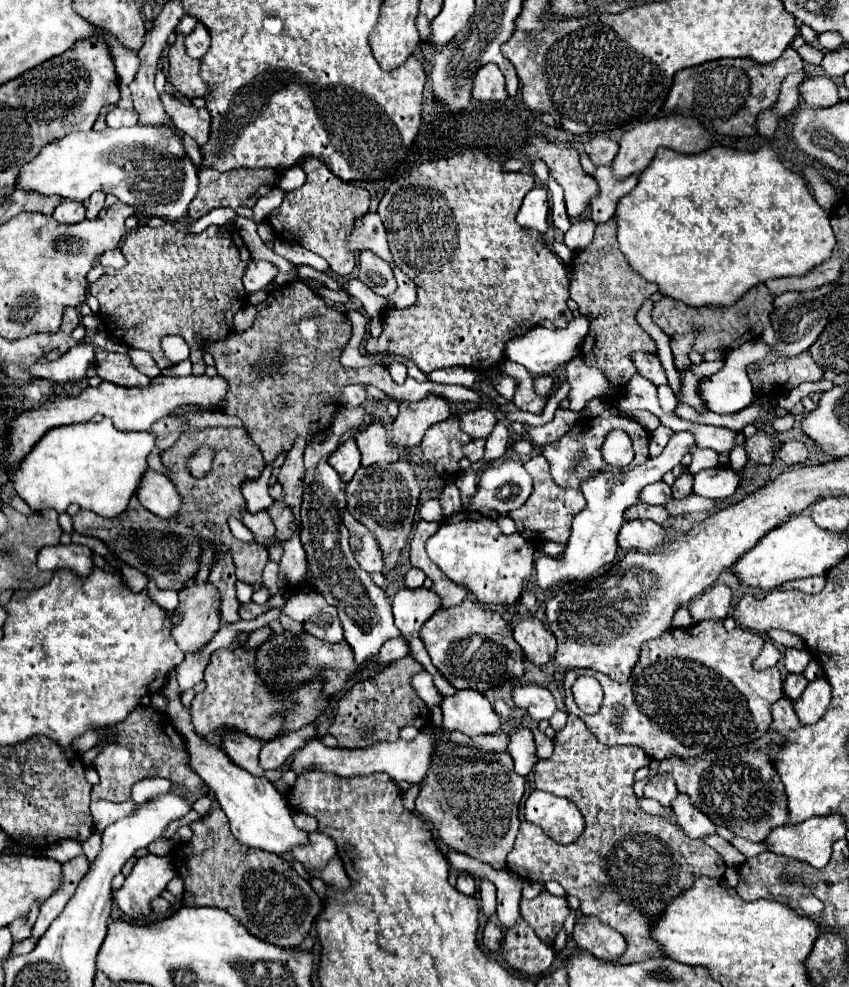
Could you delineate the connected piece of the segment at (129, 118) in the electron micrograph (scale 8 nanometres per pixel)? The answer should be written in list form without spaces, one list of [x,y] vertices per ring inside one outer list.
[[[113,108],[107,114],[107,126],[109,128],[121,128],[121,126],[133,126],[139,122],[139,116],[135,110],[121,110],[121,108]]]

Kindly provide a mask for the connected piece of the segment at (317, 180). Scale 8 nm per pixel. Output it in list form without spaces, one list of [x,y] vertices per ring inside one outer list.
[[[307,158],[301,166],[307,172],[307,182],[299,190],[285,194],[283,204],[267,218],[269,226],[283,242],[297,242],[311,252],[333,252],[333,258],[355,262],[355,252],[349,250],[347,242],[355,220],[369,212],[369,192],[357,184],[343,182],[317,158]]]

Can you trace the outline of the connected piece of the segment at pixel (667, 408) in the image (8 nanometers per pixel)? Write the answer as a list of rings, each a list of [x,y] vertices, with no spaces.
[[[659,386],[659,388],[657,388],[657,398],[659,398],[659,404],[661,404],[663,412],[675,414],[677,398],[675,398],[675,394],[673,394],[673,390],[671,390],[669,386]]]

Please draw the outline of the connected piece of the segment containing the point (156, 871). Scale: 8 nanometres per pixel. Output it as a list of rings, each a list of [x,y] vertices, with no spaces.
[[[143,856],[125,878],[125,884],[113,892],[113,900],[127,916],[135,920],[147,918],[153,914],[151,902],[161,896],[175,874],[177,872],[169,856]]]

